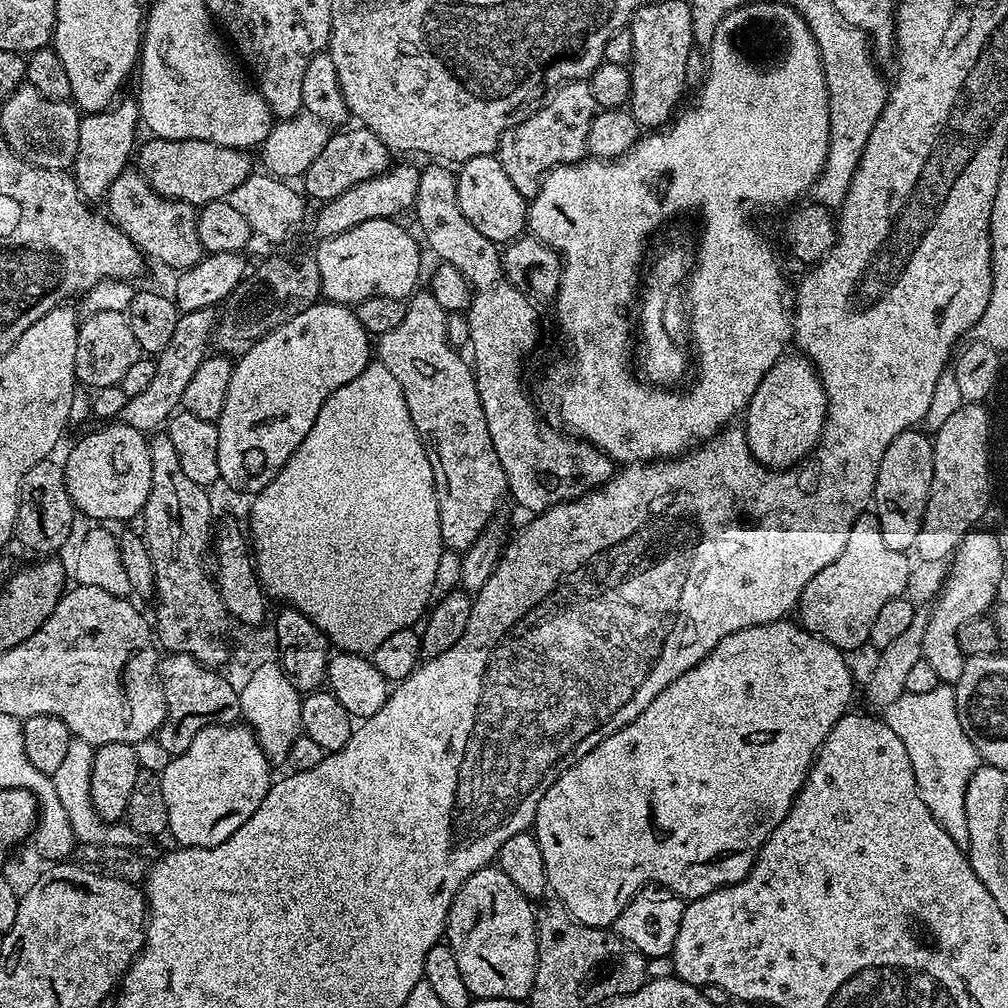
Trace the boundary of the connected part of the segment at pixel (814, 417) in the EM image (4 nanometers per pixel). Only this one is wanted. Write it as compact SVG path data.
M800 354L785 355L767 371L744 411L751 454L764 467L786 470L801 463L818 445L827 416L824 387L815 365Z

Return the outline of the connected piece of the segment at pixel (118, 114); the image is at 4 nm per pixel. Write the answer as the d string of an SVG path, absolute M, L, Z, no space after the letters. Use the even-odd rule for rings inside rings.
M135 99L113 103L102 112L85 115L80 122L78 154L74 165L76 184L80 195L89 202L103 201L114 178L129 165L128 155L137 147L136 124L141 123L140 106ZM121 103L121 104L120 104ZM133 147L133 148L132 148Z

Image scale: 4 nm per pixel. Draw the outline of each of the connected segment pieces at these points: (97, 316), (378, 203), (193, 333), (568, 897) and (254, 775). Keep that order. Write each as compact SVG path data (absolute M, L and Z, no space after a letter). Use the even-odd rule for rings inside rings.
M102 310L85 315L76 330L74 370L76 379L91 390L119 385L122 374L142 359L142 353L124 312ZM85 319L85 320L84 320Z
M406 164L391 167L383 174L372 179L362 181L358 185L346 190L343 194L327 201L316 220L315 230L320 232L321 239L328 239L360 225L364 221L376 219L391 219L406 208L411 209L416 201L420 172L418 168Z
M216 308L180 312L178 326L174 326L174 335L170 337L170 343L167 344L166 350L162 350L155 357L154 382L150 382L150 386L146 386L142 394L127 397L118 417L119 423L141 430L149 430L148 428L160 430L167 425L173 413L180 408L182 390L186 390L190 378L194 378L194 370L198 370L198 366L202 366L204 357L209 355L210 341L213 339L217 323Z
M787 619L776 620L772 624L755 624L749 628L738 630L734 634L730 634L726 638L722 638L722 642L718 642L718 646L714 646L714 650L710 650L710 654L706 654L706 658L702 658L702 662L698 662L690 670L686 670L686 674L682 674L678 678L674 678L674 682L670 682L670 686L666 686L662 690L662 694L658 694L658 698L654 698L654 702L650 702L650 706L646 706L646 710L642 710L642 714L638 714L638 718L631 720L626 726L622 726L614 734L607 736L598 746L594 746L594 750L587 752L582 759L574 766L570 766L555 782L550 786L550 790L544 792L544 797L540 800L540 805L536 811L534 821L534 835L536 841L540 843L542 850L542 858L546 866L546 874L548 875L548 883L551 891L560 895L560 900L565 909L578 922L582 922L586 926L594 926L595 928L606 928L615 925L618 914L622 914L622 910L630 903L633 896L641 891L645 886L663 886L667 891L675 892L677 896L685 901L691 902L700 896L710 894L719 888L727 888L730 884L737 884L740 880L745 880L748 873L752 871L752 864L756 860L760 847L768 840L768 836L776 829L792 808L792 801L800 792L800 787L804 784L805 778L808 776L808 769L812 767L812 762L816 758L816 753L824 744L824 740L830 734L832 727L839 722L841 716L849 711L848 703L852 700L852 672L848 669L848 664L844 661L845 653L841 649L835 648L830 642L826 642L820 636L816 636L807 628L799 623L793 622L788 624Z
M240 722L209 724L181 756L171 757L160 776L166 798L168 832L185 848L213 848L258 810L274 783L270 761L252 729Z

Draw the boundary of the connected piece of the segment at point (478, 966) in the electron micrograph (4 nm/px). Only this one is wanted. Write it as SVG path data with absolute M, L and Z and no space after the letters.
M498 866L478 870L461 886L448 911L446 943L458 958L462 982L473 998L523 1001L531 993L538 935L538 916L532 913L532 904Z

